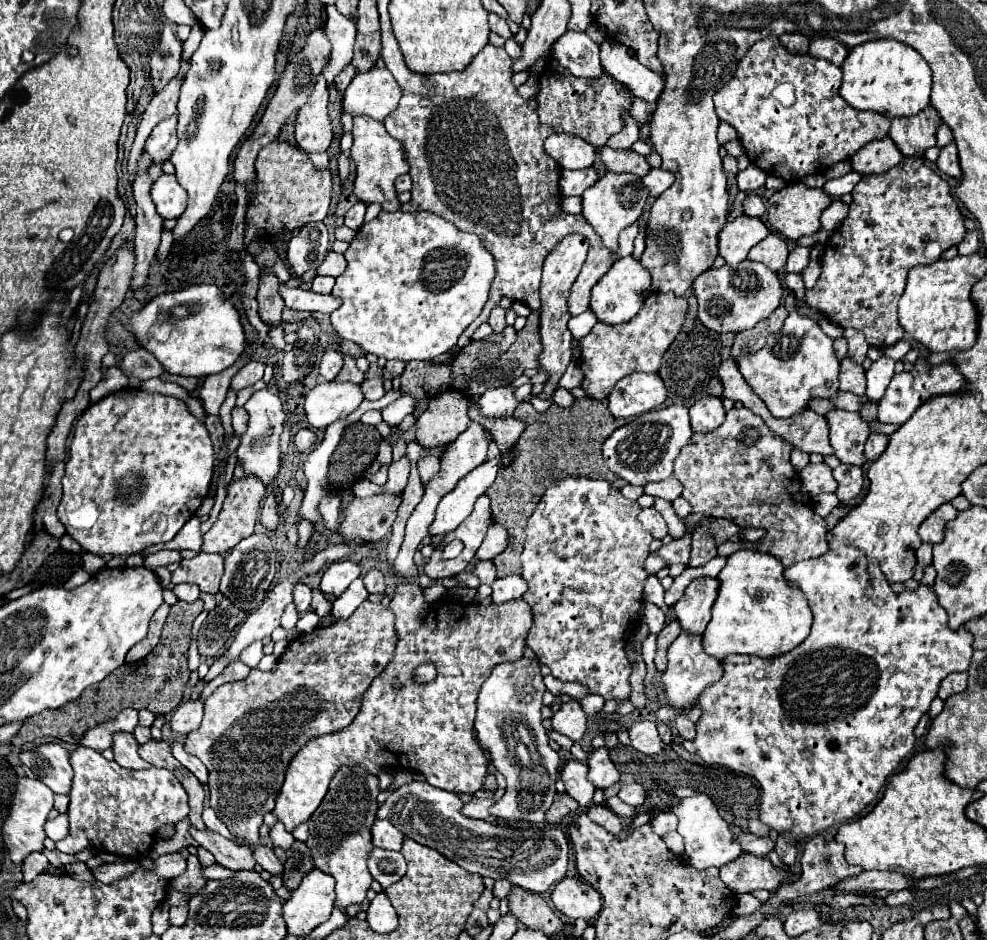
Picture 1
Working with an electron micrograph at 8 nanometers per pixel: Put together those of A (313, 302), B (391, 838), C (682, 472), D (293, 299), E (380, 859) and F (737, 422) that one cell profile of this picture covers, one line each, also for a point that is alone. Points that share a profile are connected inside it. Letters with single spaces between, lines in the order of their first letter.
A D
B
C F
E

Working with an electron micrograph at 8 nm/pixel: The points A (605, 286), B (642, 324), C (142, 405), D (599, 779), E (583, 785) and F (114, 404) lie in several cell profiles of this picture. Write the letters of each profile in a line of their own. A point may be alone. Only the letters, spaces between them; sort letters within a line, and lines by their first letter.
A
B
C F
D
E

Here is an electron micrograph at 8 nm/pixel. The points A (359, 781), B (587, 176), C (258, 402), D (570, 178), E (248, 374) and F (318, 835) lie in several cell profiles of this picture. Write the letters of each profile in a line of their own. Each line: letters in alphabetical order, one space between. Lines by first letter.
A F
B D
C
E

